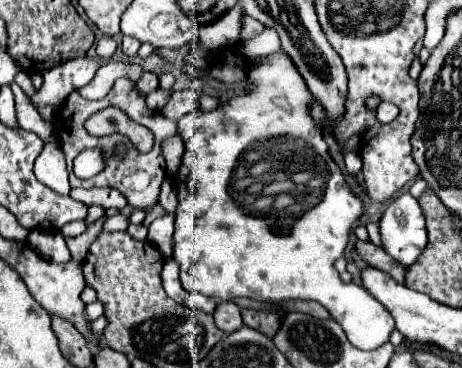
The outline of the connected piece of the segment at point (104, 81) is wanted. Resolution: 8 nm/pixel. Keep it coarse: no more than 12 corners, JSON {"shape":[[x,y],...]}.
{"shape":[[104,62],[92,82],[80,88],[90,100],[100,100],[116,78],[138,82],[142,66],[136,62]]}

